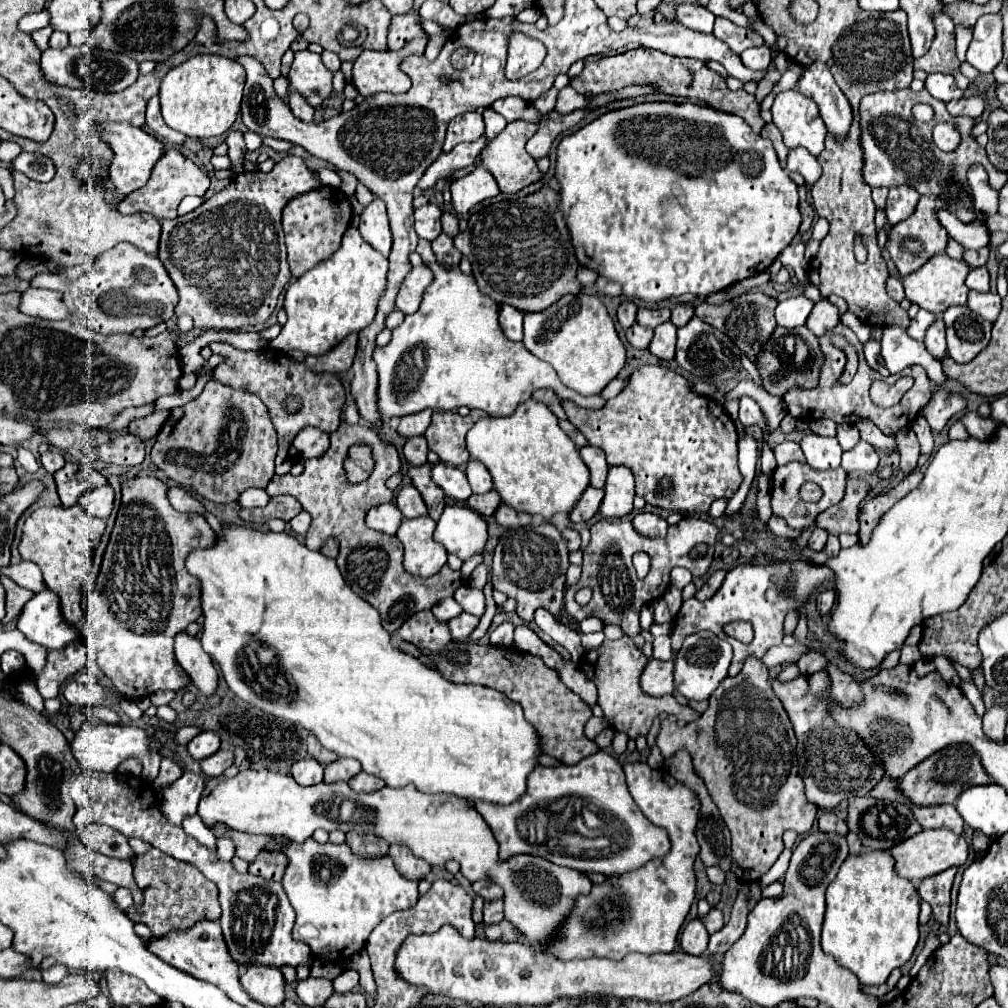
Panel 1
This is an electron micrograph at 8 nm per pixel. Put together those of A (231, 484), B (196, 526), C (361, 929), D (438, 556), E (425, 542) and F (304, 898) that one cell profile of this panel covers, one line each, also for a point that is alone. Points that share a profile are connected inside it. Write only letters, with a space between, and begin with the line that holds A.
A
B
C F
D E

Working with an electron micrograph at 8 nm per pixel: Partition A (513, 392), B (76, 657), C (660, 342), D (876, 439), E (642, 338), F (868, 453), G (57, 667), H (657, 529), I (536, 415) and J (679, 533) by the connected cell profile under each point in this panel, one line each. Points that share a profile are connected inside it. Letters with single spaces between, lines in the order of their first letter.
A
B G
C
D
E
F
H
I
J

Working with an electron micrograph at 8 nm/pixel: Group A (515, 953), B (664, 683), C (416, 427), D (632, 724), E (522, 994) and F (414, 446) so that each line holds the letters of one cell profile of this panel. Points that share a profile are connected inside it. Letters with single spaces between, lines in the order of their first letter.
A E
B
C
D
F

